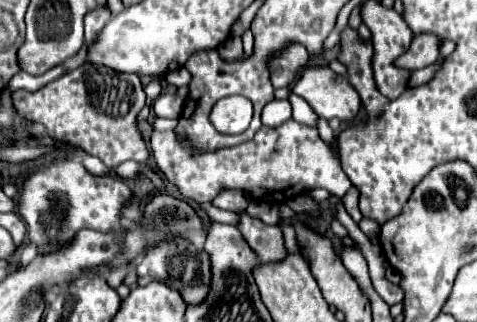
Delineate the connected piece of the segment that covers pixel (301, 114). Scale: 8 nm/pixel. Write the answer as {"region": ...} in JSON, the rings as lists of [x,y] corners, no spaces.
{"region":[[[291,93],[288,98],[292,106],[292,118],[299,123],[307,123],[307,125],[313,125],[315,123],[315,113],[311,111],[311,107],[307,105],[307,102],[298,95]]]}

